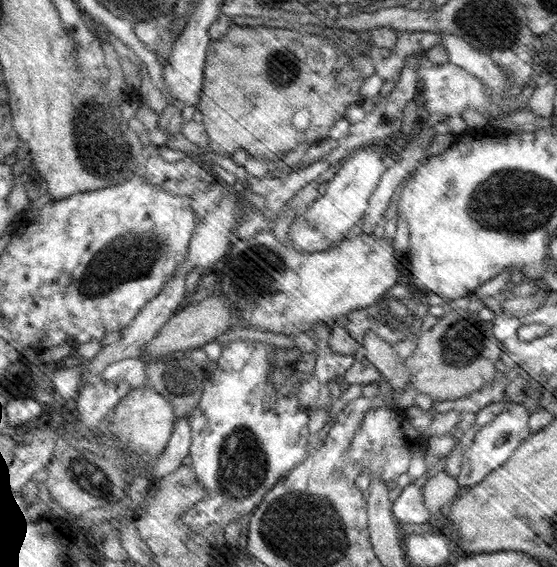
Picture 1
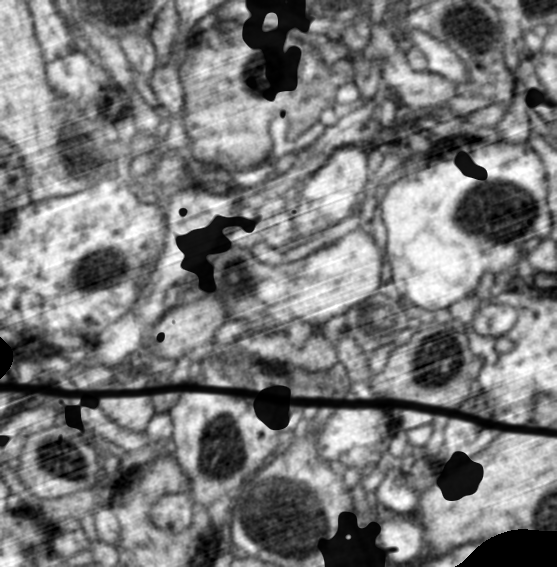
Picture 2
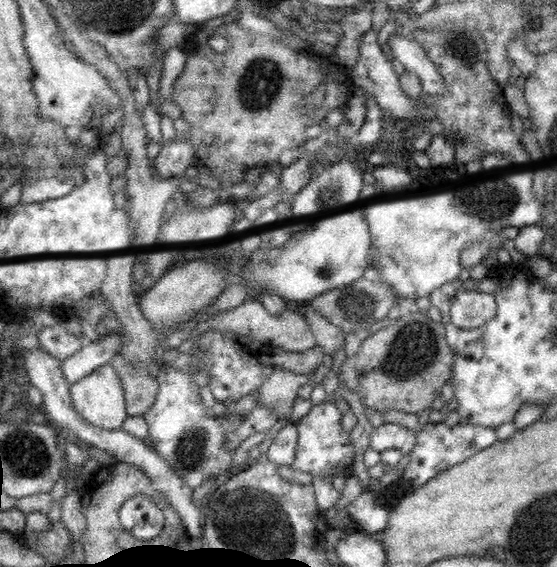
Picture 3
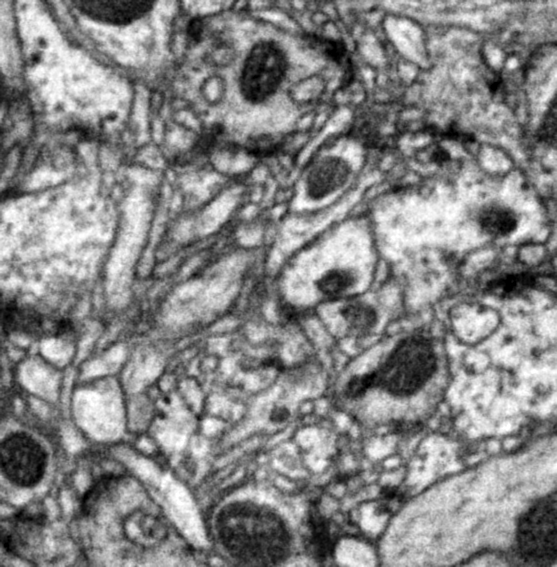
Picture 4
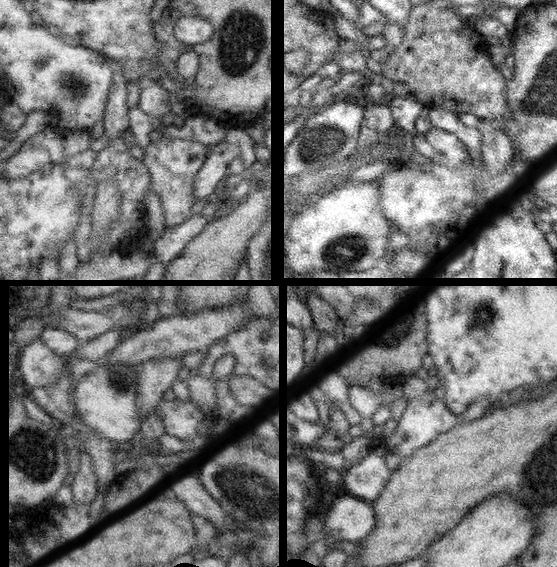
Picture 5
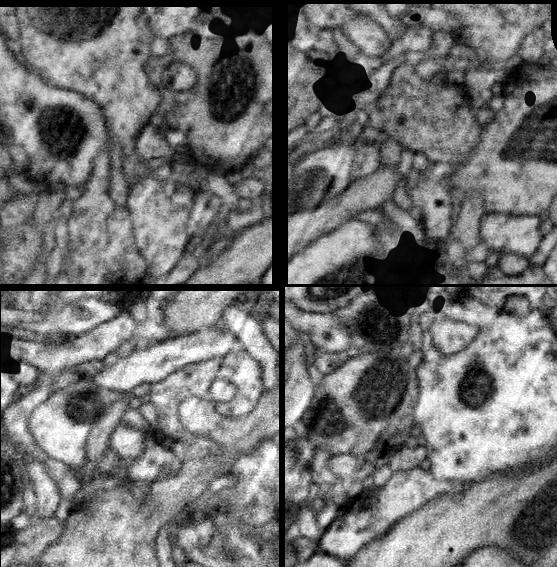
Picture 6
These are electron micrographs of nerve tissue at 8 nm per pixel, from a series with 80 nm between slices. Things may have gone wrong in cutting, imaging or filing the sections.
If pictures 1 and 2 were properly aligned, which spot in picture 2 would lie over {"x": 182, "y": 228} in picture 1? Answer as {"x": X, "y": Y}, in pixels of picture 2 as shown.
{"x": 160, "y": 237}

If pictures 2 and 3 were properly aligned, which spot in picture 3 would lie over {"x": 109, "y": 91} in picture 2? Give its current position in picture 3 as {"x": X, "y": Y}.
{"x": 102, "y": 99}

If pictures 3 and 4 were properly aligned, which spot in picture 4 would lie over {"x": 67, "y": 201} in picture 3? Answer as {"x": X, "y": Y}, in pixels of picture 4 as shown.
{"x": 66, "y": 189}

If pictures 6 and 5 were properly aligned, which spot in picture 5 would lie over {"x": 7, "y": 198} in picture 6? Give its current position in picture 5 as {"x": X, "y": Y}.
{"x": 22, "y": 155}

